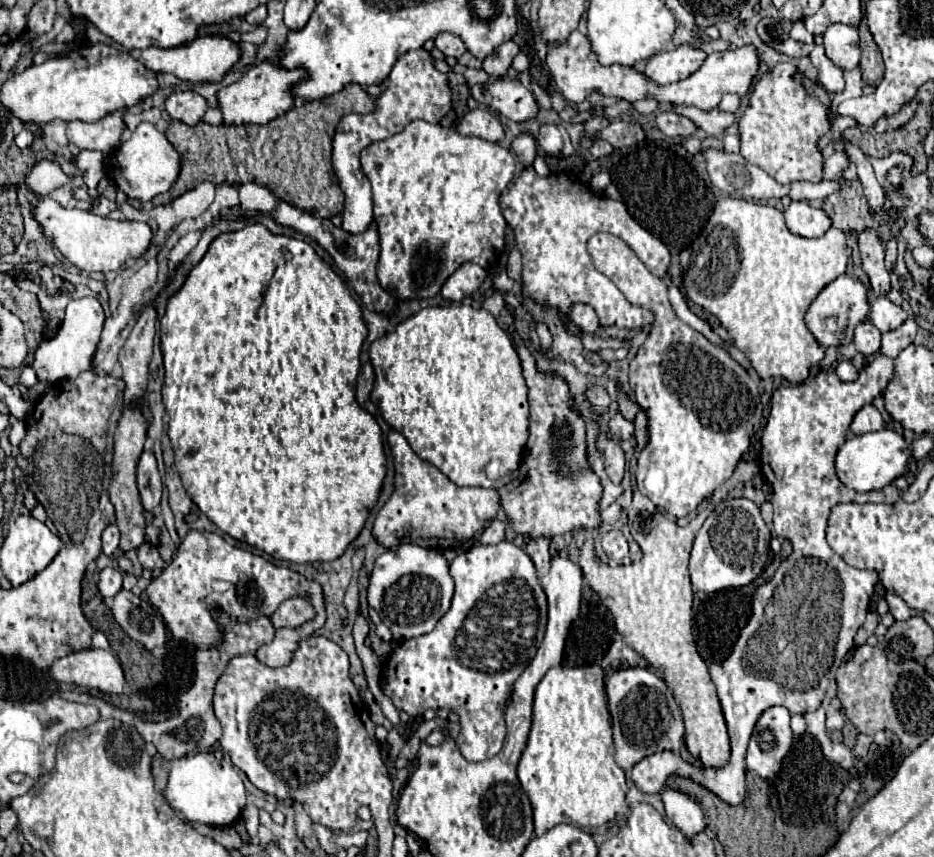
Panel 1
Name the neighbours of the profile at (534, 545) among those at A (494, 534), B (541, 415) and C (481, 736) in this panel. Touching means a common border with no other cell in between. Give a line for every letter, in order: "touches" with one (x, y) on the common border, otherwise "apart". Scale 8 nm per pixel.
A: apart
B: touches (538, 537)
C: touches (531, 560)

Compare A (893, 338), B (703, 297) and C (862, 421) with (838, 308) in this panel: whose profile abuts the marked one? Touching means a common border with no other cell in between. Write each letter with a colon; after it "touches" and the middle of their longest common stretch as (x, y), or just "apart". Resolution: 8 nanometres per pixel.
A: apart
B: touches (808, 308)
C: apart

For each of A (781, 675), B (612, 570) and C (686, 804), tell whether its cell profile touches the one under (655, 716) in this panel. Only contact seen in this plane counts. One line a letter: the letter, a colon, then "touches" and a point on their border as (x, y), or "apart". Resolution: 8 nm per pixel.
A: touches (649, 755)
B: touches (667, 687)
C: apart

